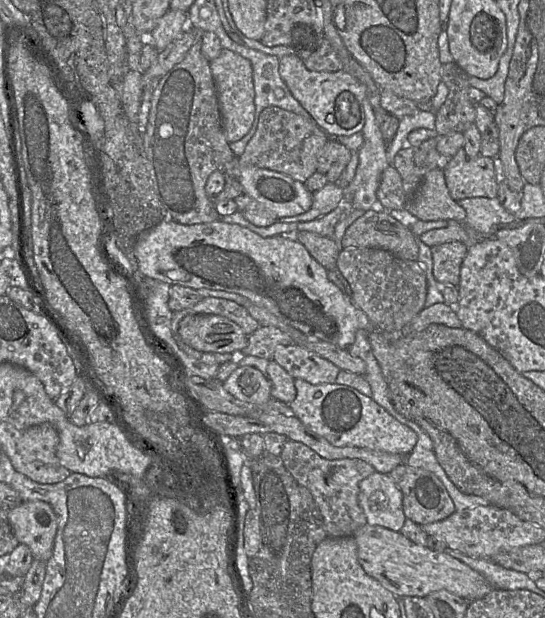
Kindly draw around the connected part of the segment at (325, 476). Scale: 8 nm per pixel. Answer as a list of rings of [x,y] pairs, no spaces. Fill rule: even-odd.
[[[291,440],[284,445],[280,458],[293,478],[310,491],[323,518],[328,538],[350,537],[367,524],[358,503],[358,493],[360,482],[376,472],[370,464],[360,459],[328,460],[303,443]]]

